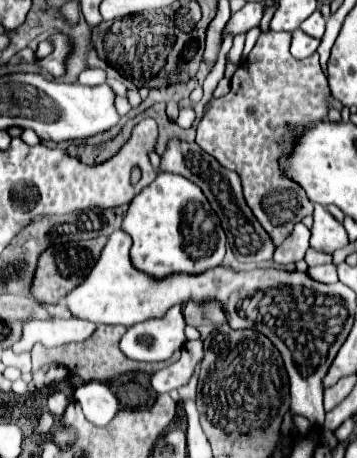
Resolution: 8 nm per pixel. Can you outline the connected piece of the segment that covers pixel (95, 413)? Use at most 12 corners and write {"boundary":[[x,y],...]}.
{"boundary":[[83,383],[73,399],[85,417],[105,427],[119,401],[105,383]]}

